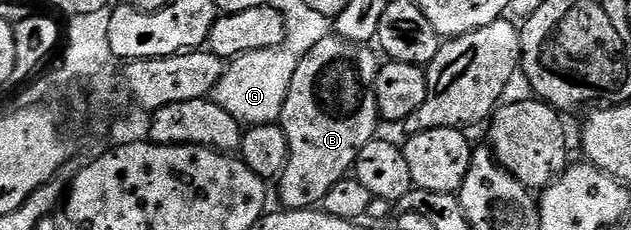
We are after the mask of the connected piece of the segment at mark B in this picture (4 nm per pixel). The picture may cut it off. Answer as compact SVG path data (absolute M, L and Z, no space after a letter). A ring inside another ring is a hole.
M330 36L310 48L304 58L296 63L294 80L286 96L286 104L278 123L284 129L288 141L288 163L280 173L280 206L285 210L311 210L323 203L326 192L338 184L338 180L349 177L355 167L362 148L377 137L376 122L381 121L376 103L376 72L378 61L368 51L367 45L348 39Z

